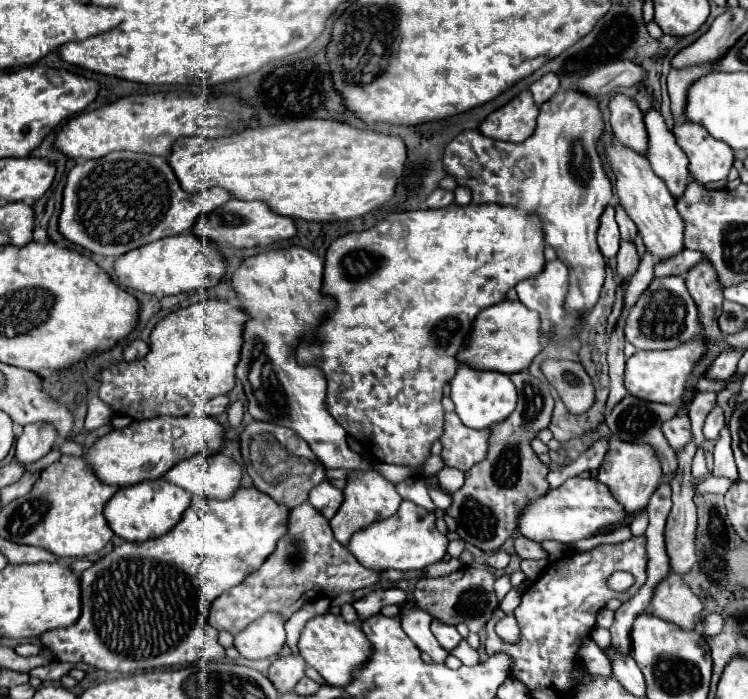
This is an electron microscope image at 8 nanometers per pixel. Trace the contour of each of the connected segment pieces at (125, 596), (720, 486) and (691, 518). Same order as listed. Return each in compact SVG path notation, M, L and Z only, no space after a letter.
M240 487L238 493L234 493L234 497L226 499L226 501L210 501L210 499L200 499L194 497L190 507L184 511L180 523L168 531L162 537L144 541L144 543L122 543L118 547L114 547L112 553L108 553L106 557L98 559L96 565L92 565L90 569L86 569L80 577L80 587L82 587L82 617L66 629L52 629L46 631L40 639L42 645L48 647L54 657L58 661L66 661L66 663L88 663L106 671L116 671L116 673L132 673L136 669L154 669L154 667L168 667L168 665L180 665L180 663L192 663L198 659L224 659L224 647L218 643L218 631L208 623L208 609L212 605L212 601L222 595L226 589L240 585L250 573L254 573L254 569L258 569L258 565L262 565L262 561L276 549L278 541L286 535L286 521L290 517L290 509L286 509L286 505L278 505L276 501L270 501L270 497L266 497L266 493L262 493L260 489L252 487Z
M708 477L706 481L700 481L696 485L696 495L698 493L726 493L730 489L732 481L728 479L718 479L718 477Z
M692 439L690 445L686 445L686 449L682 453L678 453L678 471L676 471L676 475L670 481L674 507L672 507L672 511L668 515L668 521L666 521L666 549L668 549L668 557L670 557L670 567L678 575L690 571L690 567L696 561L694 535L696 535L696 527L698 525L696 525L696 505L694 505L694 477L690 473L694 451L696 451L696 443Z

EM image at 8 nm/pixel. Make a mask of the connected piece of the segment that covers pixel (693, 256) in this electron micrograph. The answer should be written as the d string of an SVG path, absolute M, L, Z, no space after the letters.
M684 249L682 253L666 259L666 261L658 261L656 269L654 269L654 277L664 277L664 275L684 275L688 273L694 265L698 265L704 259L704 253L700 251L692 251L692 249Z

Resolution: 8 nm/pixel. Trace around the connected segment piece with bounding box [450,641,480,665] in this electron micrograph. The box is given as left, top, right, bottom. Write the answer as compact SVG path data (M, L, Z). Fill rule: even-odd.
M462 641L454 651L450 651L454 657L458 657L464 665L478 665L480 663L480 659L478 659L478 653L466 643L466 641Z

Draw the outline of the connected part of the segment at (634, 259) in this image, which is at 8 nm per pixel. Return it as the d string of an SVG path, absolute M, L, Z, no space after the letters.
M622 243L616 259L618 259L618 279L620 279L620 285L626 285L630 281L630 277L636 273L638 263L640 263L640 257L636 253L634 243Z

